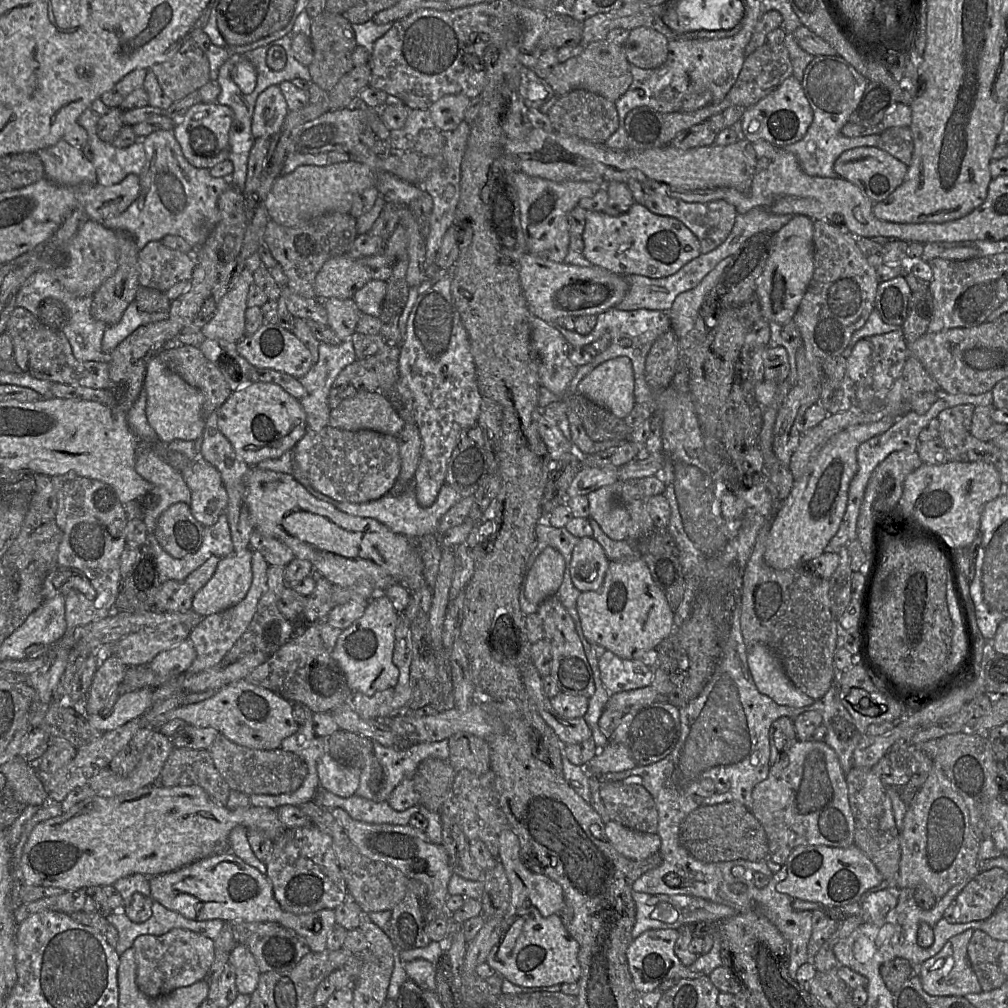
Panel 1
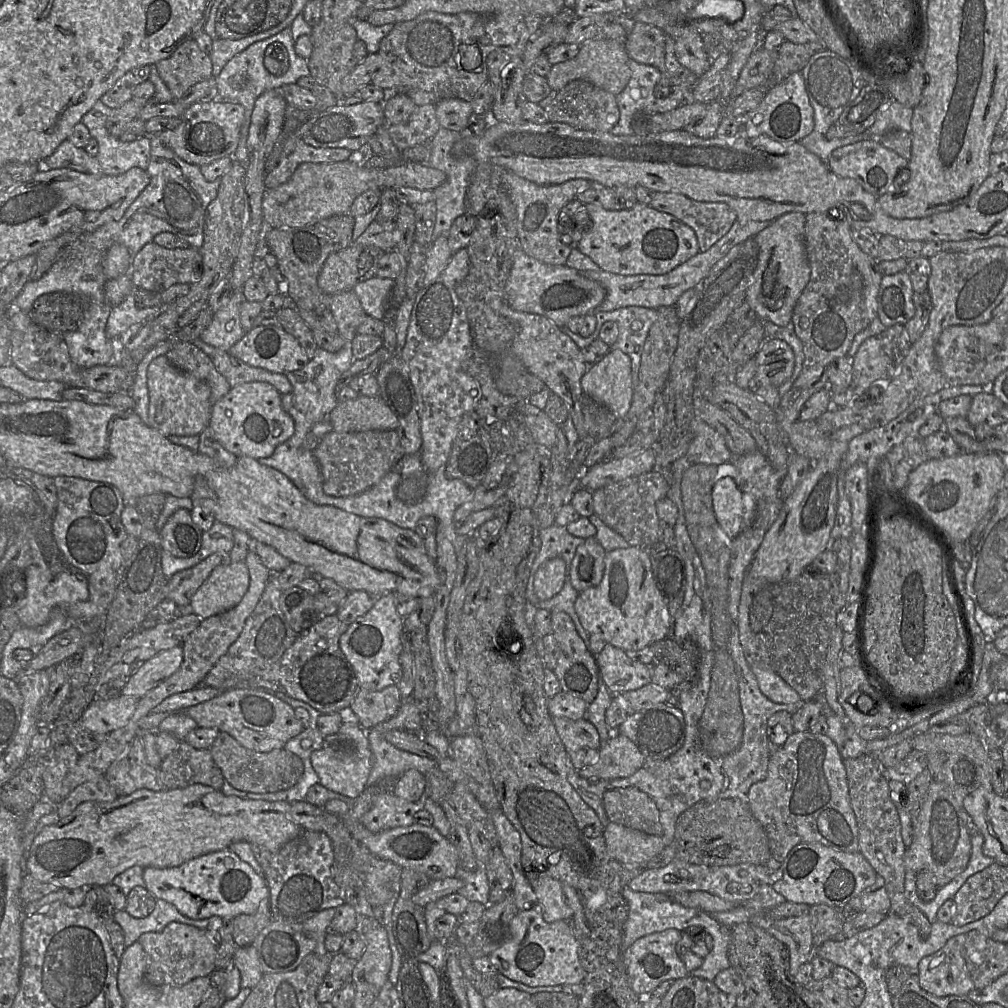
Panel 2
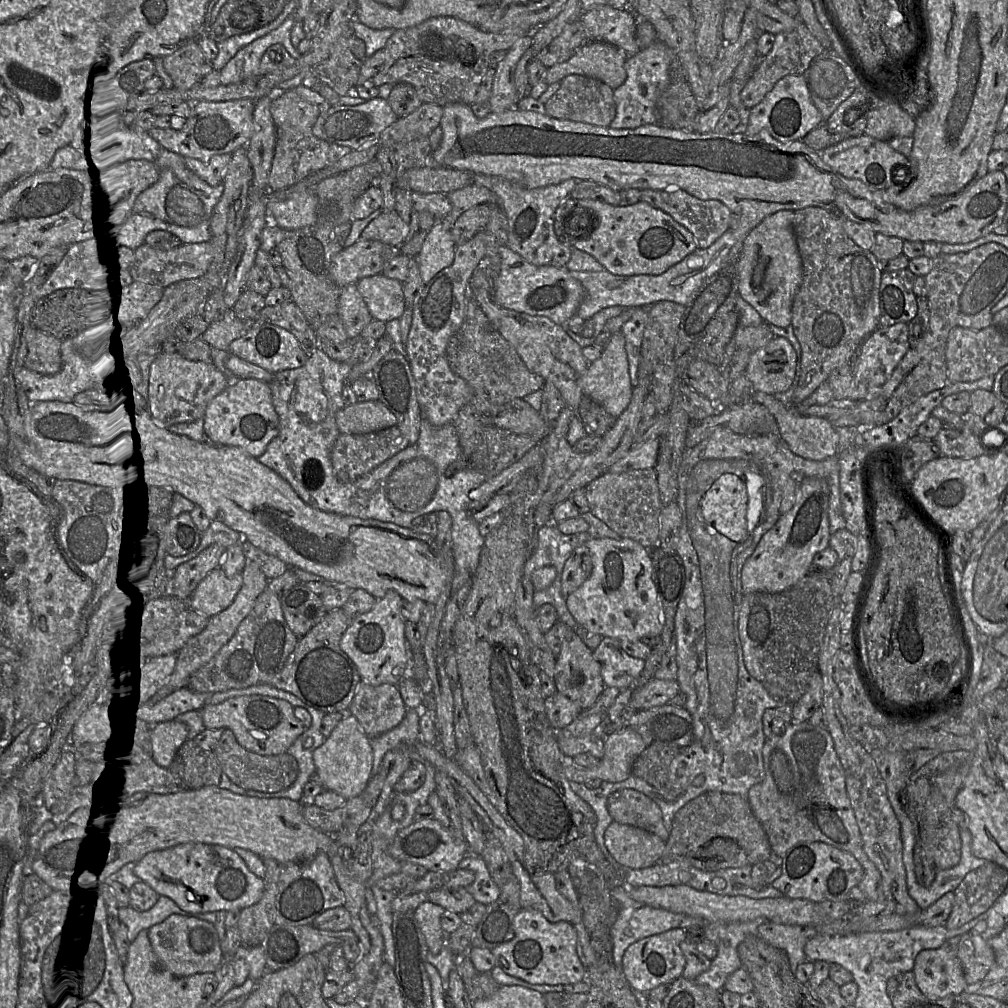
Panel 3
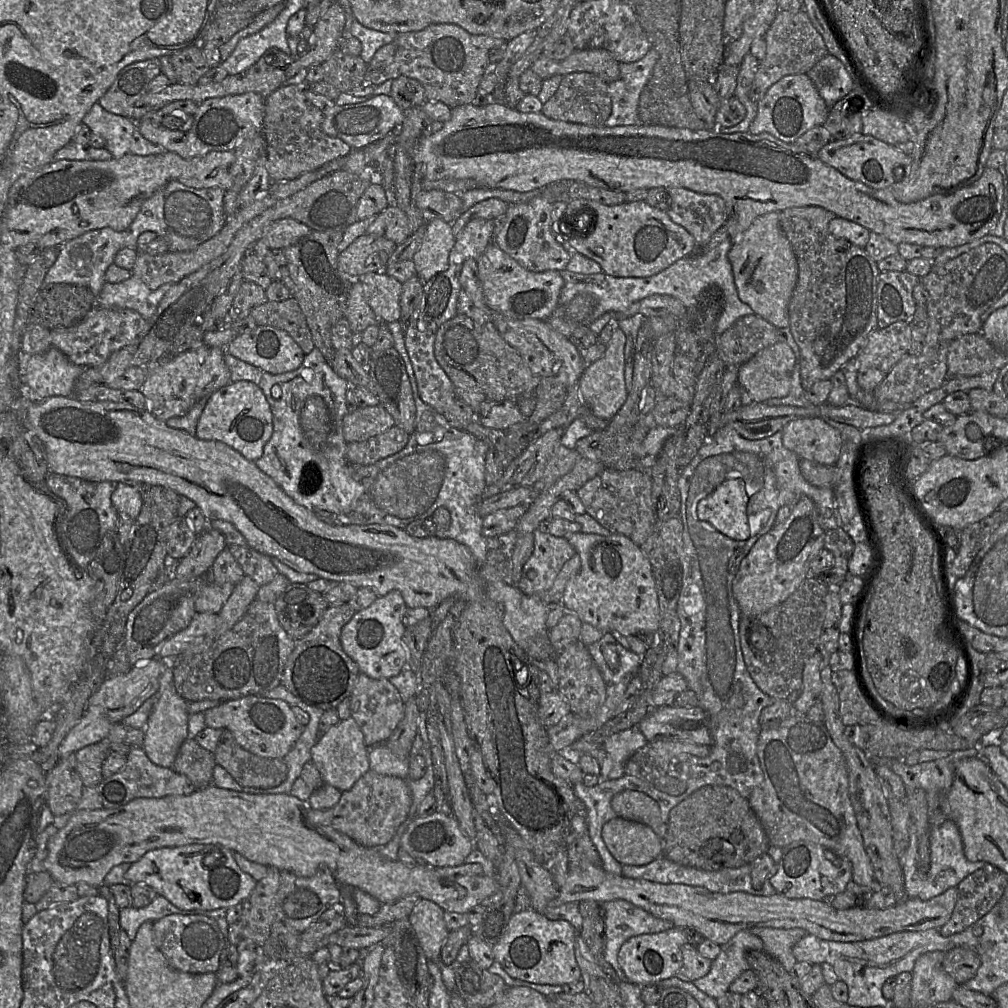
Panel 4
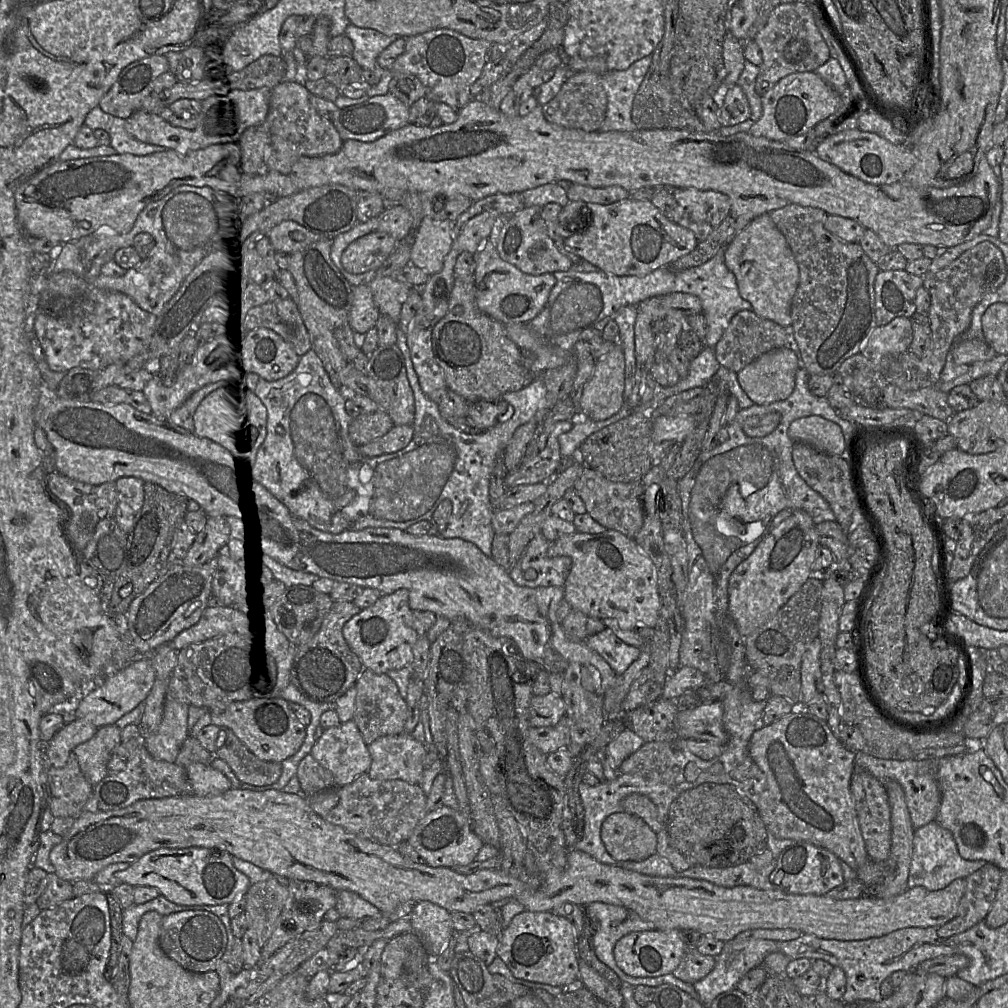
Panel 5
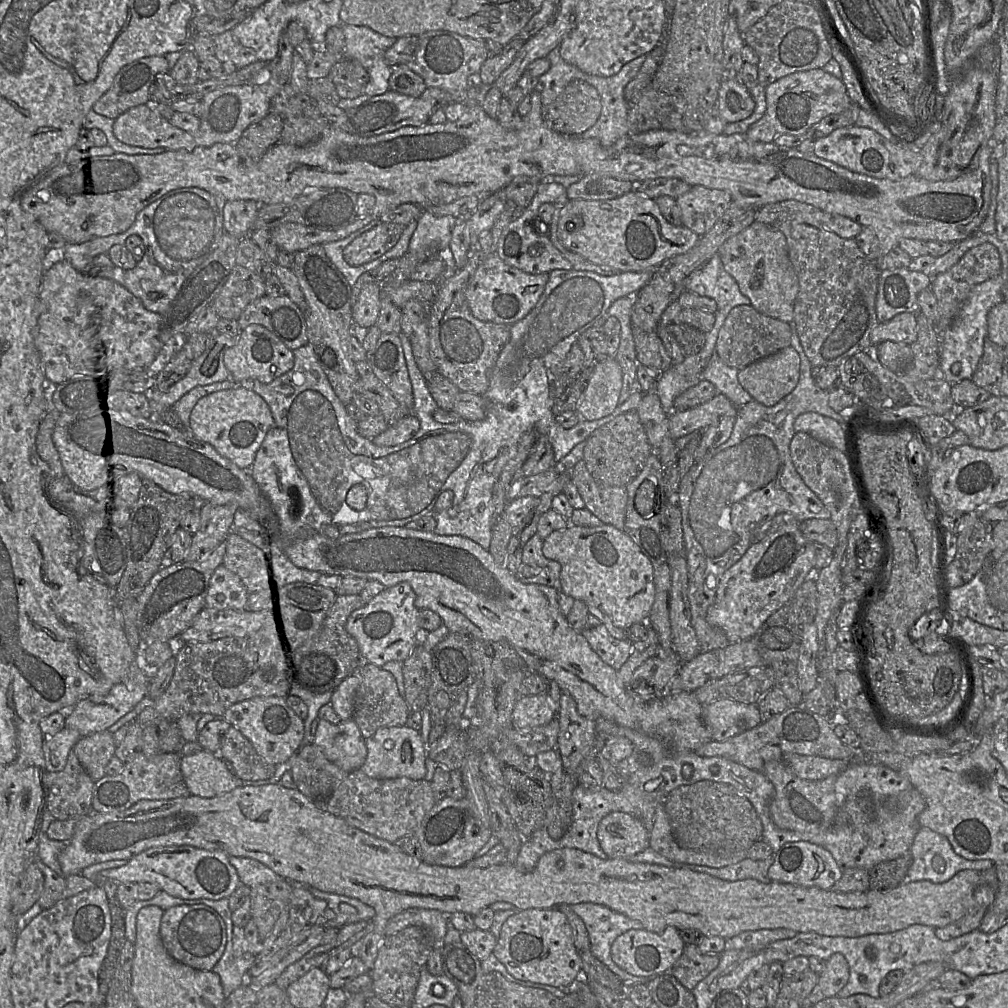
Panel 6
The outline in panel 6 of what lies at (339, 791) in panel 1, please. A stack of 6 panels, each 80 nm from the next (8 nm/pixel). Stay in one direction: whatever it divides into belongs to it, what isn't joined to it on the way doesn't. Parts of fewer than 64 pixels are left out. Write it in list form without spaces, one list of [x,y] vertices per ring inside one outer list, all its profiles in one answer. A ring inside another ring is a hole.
[[[319,719],[314,744],[347,773],[360,770],[367,758],[366,742],[354,719],[338,724]]]

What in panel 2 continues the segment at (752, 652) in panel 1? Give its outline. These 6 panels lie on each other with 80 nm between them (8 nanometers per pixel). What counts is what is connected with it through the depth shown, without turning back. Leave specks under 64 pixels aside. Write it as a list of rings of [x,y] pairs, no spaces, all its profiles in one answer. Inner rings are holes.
[[[751,665],[760,691],[769,700],[779,704],[796,704],[802,701],[798,693],[778,674],[762,665]]]

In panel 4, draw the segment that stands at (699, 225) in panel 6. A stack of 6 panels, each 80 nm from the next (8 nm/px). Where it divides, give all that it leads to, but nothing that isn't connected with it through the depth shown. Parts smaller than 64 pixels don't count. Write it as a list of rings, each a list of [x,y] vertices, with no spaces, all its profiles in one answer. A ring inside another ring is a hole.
[[[671,188],[670,207],[667,210],[671,220],[684,227],[695,239],[698,248],[706,246],[712,235],[723,225],[728,219],[728,211],[724,200],[713,194],[700,194],[685,188]]]

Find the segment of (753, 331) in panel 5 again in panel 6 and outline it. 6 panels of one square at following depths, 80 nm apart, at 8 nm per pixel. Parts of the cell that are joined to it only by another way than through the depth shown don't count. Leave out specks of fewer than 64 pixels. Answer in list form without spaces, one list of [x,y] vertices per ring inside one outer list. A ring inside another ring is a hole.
[[[752,305],[733,308],[721,327],[715,351],[727,365],[738,370],[791,345],[792,329],[789,323],[764,315]]]

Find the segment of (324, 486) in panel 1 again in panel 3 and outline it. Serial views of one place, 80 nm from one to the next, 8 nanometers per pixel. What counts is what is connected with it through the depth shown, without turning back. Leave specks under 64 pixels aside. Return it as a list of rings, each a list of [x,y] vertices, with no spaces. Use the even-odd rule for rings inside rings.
[[[397,426],[366,434],[342,434],[336,439],[330,454],[335,476],[343,482],[353,482],[393,457],[409,442]]]

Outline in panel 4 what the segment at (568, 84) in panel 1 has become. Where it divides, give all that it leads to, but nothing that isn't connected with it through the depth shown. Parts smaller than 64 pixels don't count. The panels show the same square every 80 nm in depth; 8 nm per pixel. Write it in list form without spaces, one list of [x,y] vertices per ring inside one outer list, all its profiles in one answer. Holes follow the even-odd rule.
[[[604,49],[576,50],[559,63],[555,75],[588,72],[611,83],[620,78],[619,62]]]

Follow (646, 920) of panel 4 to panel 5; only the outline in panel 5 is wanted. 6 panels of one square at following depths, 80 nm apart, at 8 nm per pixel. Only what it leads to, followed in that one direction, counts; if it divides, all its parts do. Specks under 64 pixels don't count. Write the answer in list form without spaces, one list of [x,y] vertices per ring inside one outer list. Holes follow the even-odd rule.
[[[593,902],[582,907],[584,907],[584,913],[594,928],[593,944],[597,957],[604,964],[609,966],[623,983],[629,983],[629,975],[624,973],[615,961],[614,947],[618,940],[632,932],[656,930],[654,925],[641,919],[634,911],[622,906],[603,902]]]

